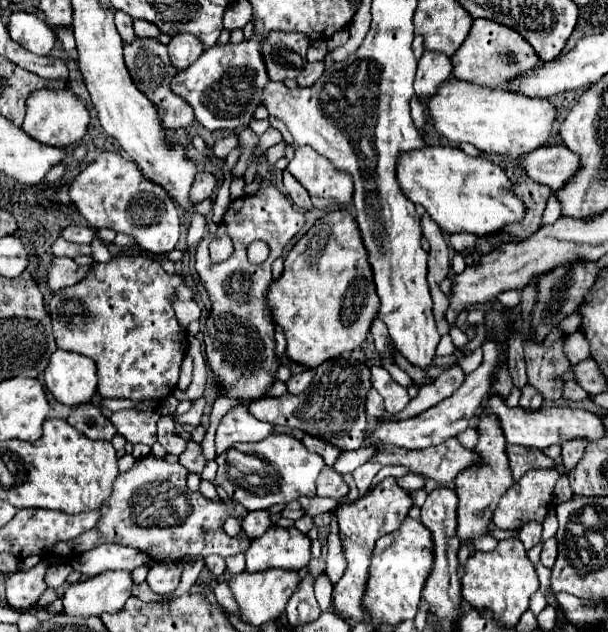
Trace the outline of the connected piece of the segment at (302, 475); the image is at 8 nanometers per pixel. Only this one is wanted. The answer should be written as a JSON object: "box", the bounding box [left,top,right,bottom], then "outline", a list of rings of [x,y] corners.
{"box":[216,433,324,511],"outline":[[[272,433],[262,441],[256,443],[236,443],[234,449],[242,451],[242,453],[250,453],[256,455],[260,459],[266,459],[270,463],[268,471],[264,475],[254,473],[252,477],[246,479],[228,479],[224,477],[226,473],[226,455],[218,455],[216,463],[218,463],[218,473],[216,473],[216,483],[228,493],[228,497],[240,505],[244,505],[248,511],[256,511],[256,509],[266,509],[274,503],[290,503],[302,495],[306,497],[314,497],[316,495],[316,477],[324,467],[322,457],[318,457],[318,453],[308,451],[300,439],[296,439],[294,435],[286,435],[286,433]]]}

